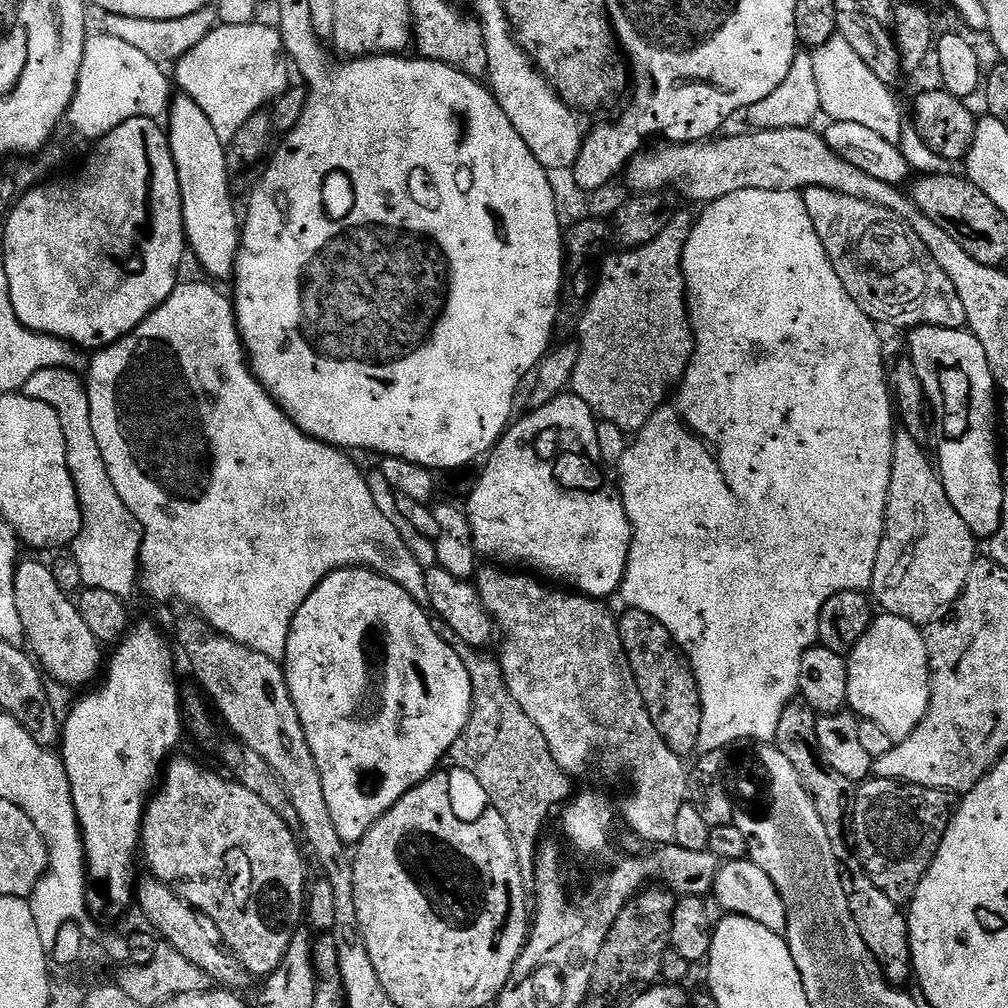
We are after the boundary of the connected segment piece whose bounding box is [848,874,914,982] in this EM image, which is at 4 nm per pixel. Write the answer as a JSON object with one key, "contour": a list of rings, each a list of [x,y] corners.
{"contour":[[[857,875],[856,881],[851,881],[848,893],[848,905],[850,914],[862,934],[862,942],[874,954],[874,958],[879,961],[880,968],[884,971],[884,976],[890,982],[900,982],[896,980],[913,979],[912,971],[912,937],[908,934],[908,917],[902,911],[901,905],[890,902],[878,886],[868,876]]]}

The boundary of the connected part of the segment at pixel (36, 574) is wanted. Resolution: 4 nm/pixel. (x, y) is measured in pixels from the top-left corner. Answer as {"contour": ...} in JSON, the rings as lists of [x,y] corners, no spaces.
{"contour":[[[21,559],[16,566],[14,593],[22,618],[23,639],[26,644],[28,642],[27,647],[41,669],[71,690],[77,690],[83,684],[91,685],[102,672],[102,645],[94,638],[90,626],[86,626],[79,607],[68,601],[69,593],[59,588],[51,567],[36,560]]]}

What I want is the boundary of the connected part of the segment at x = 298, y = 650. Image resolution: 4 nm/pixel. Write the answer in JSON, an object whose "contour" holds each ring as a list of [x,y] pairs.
{"contour":[[[340,568],[336,572],[331,572],[313,590],[310,598],[302,602],[298,614],[292,620],[286,642],[286,654],[282,661],[284,677],[288,680],[288,689],[298,710],[306,742],[314,754],[314,762],[318,762],[318,774],[322,774],[322,791],[326,793],[326,806],[330,809],[330,818],[334,818],[338,838],[342,838],[349,846],[359,844],[370,830],[370,826],[374,826],[374,822],[382,818],[382,814],[389,812],[407,792],[437,771],[436,763],[448,751],[449,755],[457,747],[458,741],[465,735],[469,720],[472,719],[472,683],[468,668],[455,647],[451,643],[448,645],[436,633],[436,628],[428,621],[427,615],[429,616],[429,613],[421,604],[414,602],[414,598],[410,598],[410,594],[402,590],[402,586],[390,582],[385,576],[379,576],[368,568]]]}

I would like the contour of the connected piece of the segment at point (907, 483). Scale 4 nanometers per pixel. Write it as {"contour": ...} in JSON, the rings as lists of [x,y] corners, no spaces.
{"contour":[[[897,431],[884,537],[874,562],[870,589],[871,599],[879,607],[881,604],[887,615],[906,618],[917,626],[931,625],[943,608],[955,605],[978,559],[977,537],[962,522],[962,514],[954,510],[937,465],[933,457],[931,460],[924,453],[924,447],[908,432]]]}

